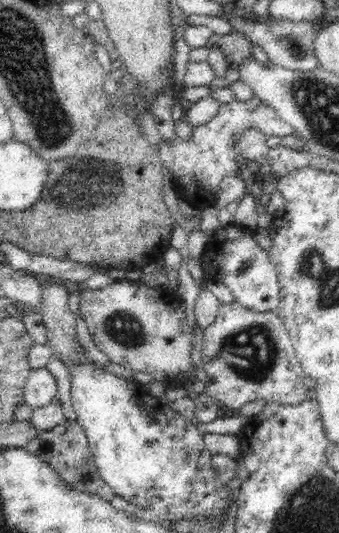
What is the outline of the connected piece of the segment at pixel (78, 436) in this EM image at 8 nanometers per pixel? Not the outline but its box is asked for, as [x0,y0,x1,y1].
[24,419,116,502]

